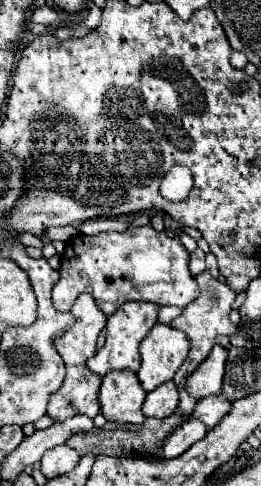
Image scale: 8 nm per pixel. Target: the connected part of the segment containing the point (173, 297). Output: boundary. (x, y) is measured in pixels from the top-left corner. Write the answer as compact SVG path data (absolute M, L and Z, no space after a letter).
M150 225L128 227L124 233L104 231L94 237L78 235L68 241L66 251L60 259L60 281L52 289L52 303L60 311L70 311L80 293L90 293L106 315L112 315L126 301L150 301L156 305L186 307L192 299L200 295L198 285L190 273L190 253L176 237L170 239L164 231L158 233Z

